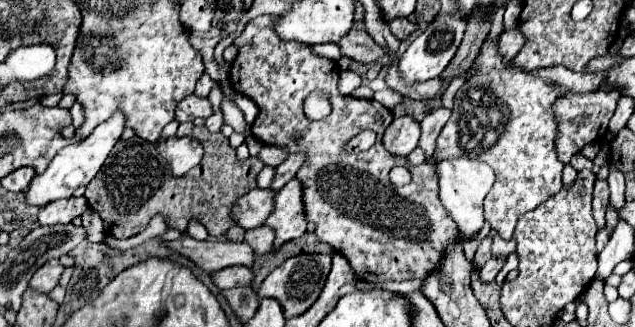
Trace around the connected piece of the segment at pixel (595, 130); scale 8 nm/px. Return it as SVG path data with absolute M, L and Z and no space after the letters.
M595 91L595 95L565 95L563 99L559 99L559 103L555 103L555 115L559 119L557 151L563 163L569 163L569 159L577 155L583 149L583 145L595 143L607 133L607 123L615 111L619 97L619 91Z

